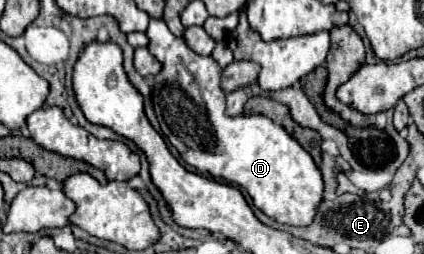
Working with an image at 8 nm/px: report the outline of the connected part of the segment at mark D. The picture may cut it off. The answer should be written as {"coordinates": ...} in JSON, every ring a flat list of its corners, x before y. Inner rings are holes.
{"coordinates":[[163,19,149,21,147,37,151,39,149,51,157,57,159,63,163,63,163,71,155,77,153,85,153,109,157,113,163,135,181,153,181,157,183,159,187,157,191,165,195,165,203,173,211,173,211,177,215,179,225,179,233,185,245,187,255,207,259,207,267,217,275,219,277,223,295,225,295,227,307,227,309,223,313,223,313,215,317,213,317,207,323,199,323,177,313,157,281,125,273,123,269,117,263,115,249,115,249,117,239,115,235,119,225,117,226,94,219,85,221,67,213,57,201,57,193,49,189,49,183,39,171,33],[181,61,201,89,201,96,209,111,209,119,213,119,211,127,209,123,197,123,201,121,199,117,185,117,185,119,195,119,185,123,183,117,173,119,175,109,169,83,173,77,173,63]]}

